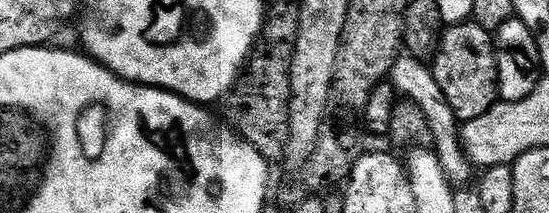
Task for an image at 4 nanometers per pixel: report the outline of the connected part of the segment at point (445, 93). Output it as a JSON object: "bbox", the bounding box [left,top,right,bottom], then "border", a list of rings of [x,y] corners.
{"bbox":[434,23,499,122],"border":[[[477,23],[449,26],[441,34],[434,55],[434,81],[442,98],[450,104],[455,118],[463,122],[476,119],[488,112],[499,100],[498,55],[491,30]]]}

